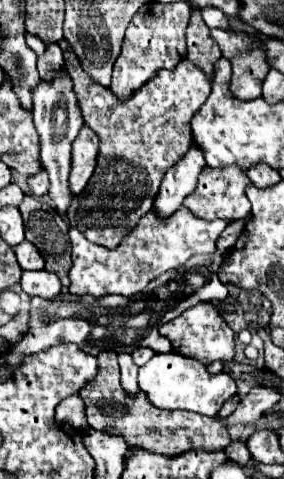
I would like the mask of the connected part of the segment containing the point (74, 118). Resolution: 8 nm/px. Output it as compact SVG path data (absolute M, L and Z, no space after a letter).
M64 74L64 76L60 76L60 80L56 80L56 84L40 82L36 92L32 92L32 98L36 104L36 108L32 112L34 126L40 136L40 164L48 172L48 178L50 178L48 196L54 200L58 212L66 214L70 202L74 200L74 196L68 192L70 146L72 146L78 130L82 128L80 108L76 108L76 94L72 92L72 80L68 80L68 74Z

